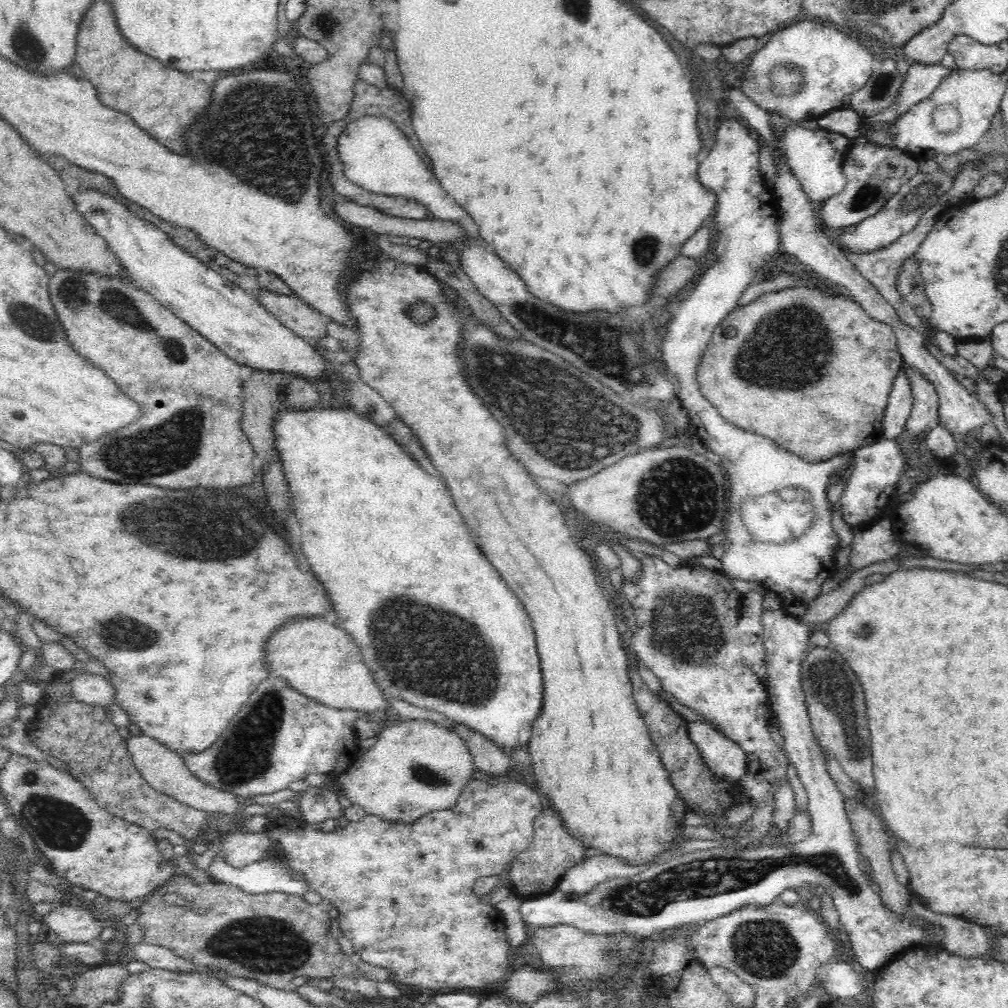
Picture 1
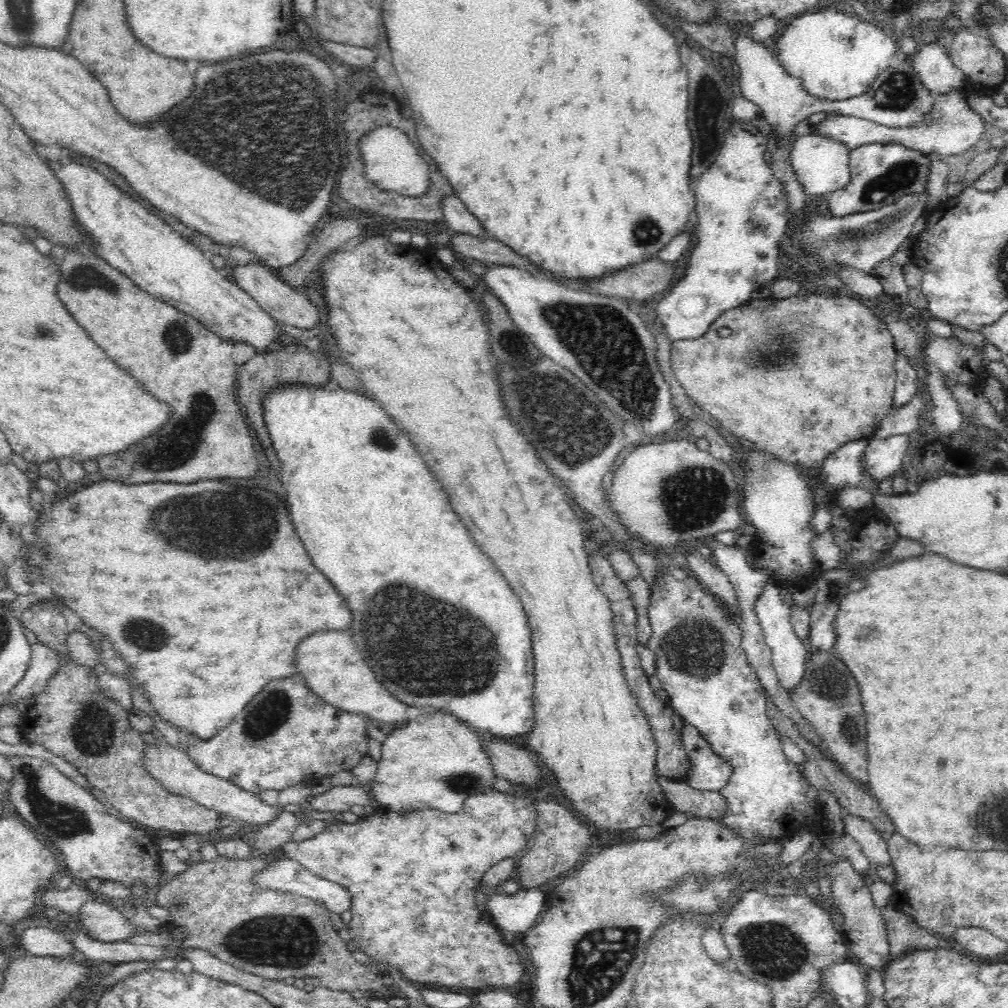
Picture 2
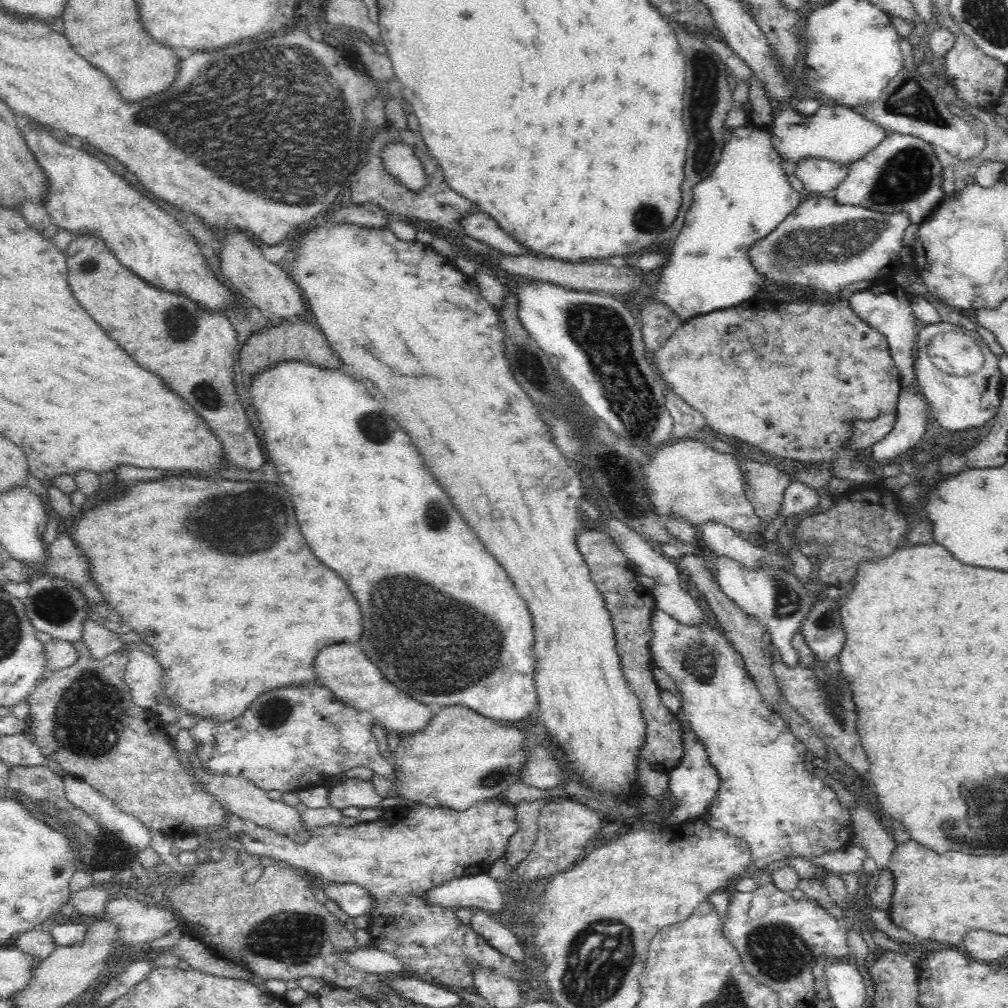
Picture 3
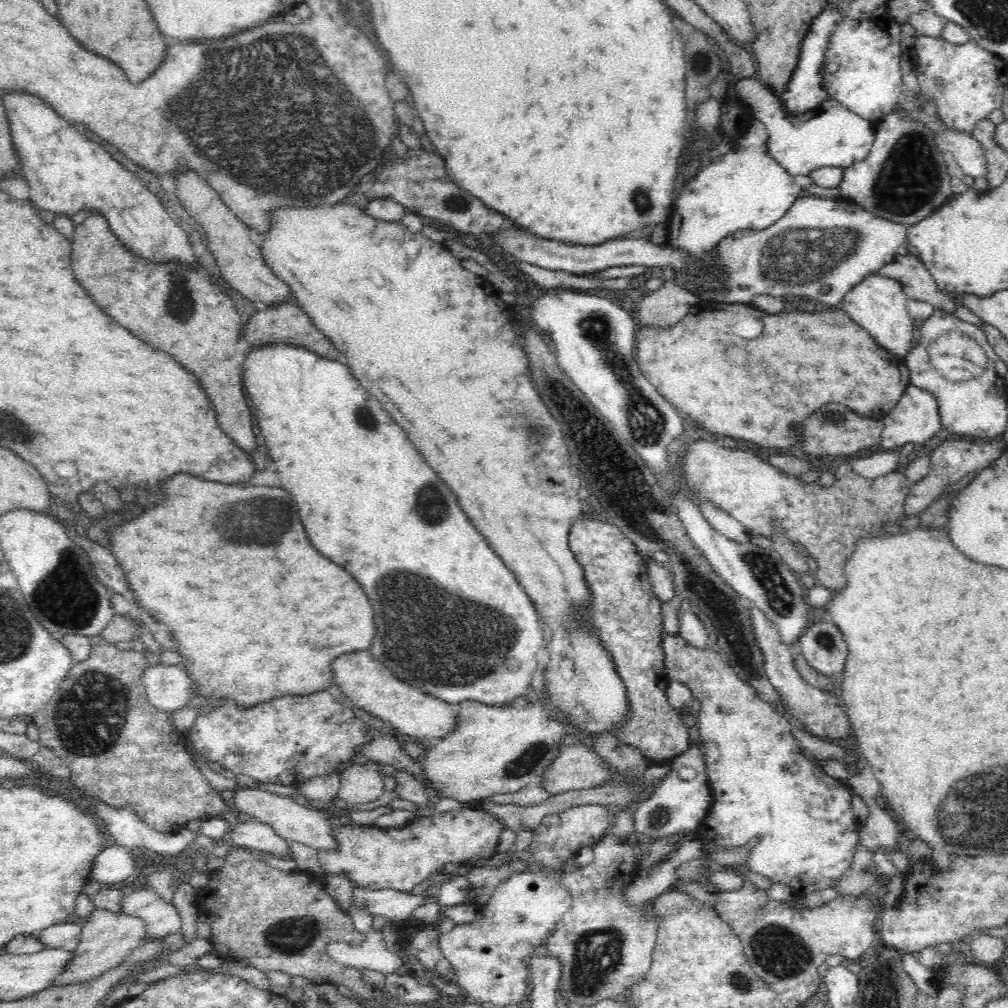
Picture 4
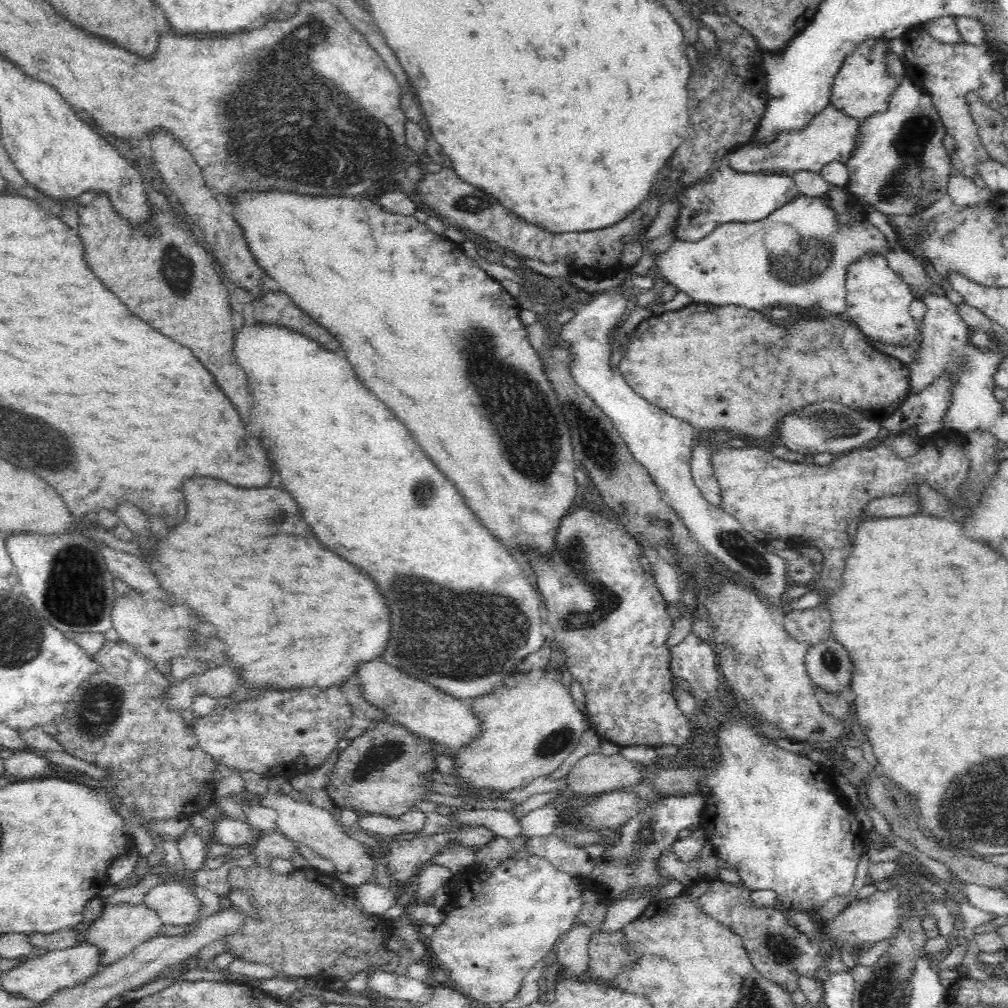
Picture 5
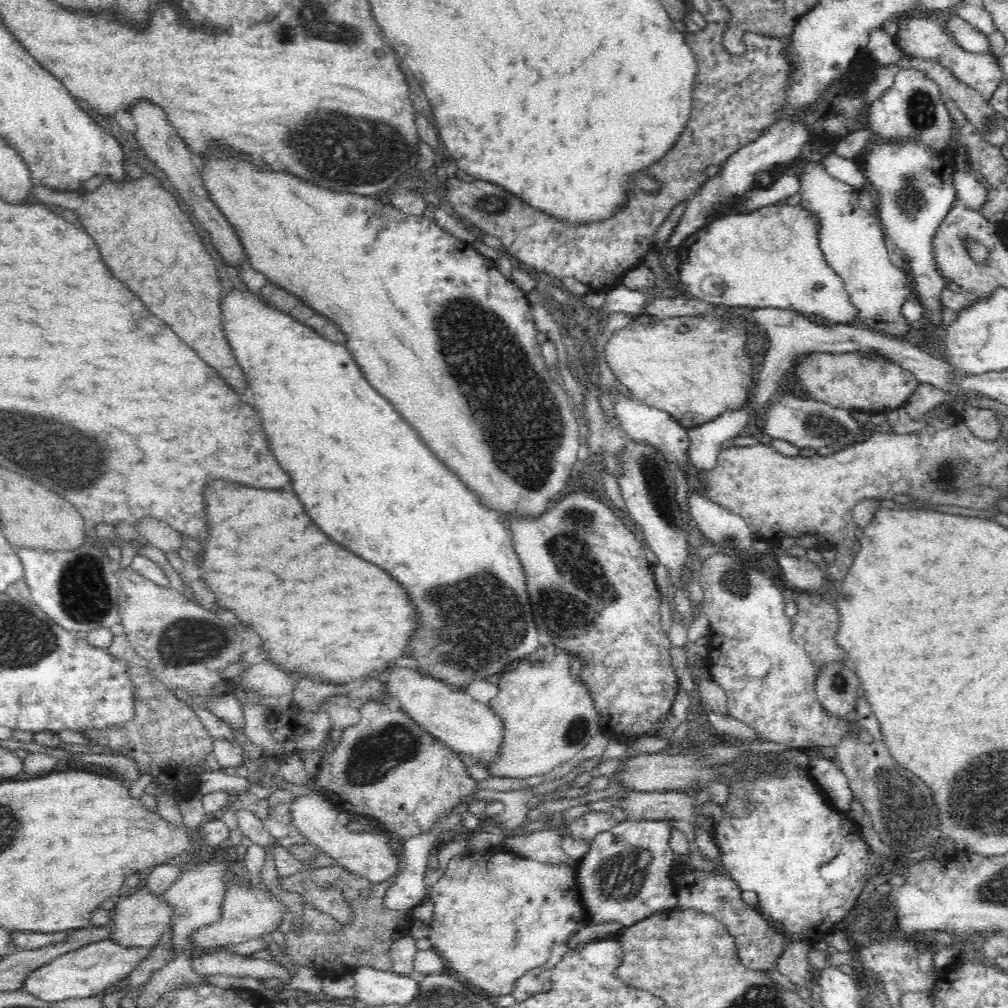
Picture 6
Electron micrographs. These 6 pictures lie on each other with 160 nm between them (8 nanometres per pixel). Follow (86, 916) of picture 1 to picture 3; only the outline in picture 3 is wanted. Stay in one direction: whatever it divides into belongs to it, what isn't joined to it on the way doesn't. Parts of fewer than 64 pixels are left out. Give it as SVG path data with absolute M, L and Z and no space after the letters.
M123 894L109 902L104 916L100 918L119 927L118 939L128 949L142 948L151 940L162 938L177 926L181 926L173 911Z

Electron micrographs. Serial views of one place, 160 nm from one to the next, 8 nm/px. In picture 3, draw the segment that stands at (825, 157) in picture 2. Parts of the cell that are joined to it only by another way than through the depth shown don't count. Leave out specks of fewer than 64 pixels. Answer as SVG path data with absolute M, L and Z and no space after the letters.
M806 158L796 165L795 175L803 182L806 191L819 194L838 188L847 177L848 164L823 158Z

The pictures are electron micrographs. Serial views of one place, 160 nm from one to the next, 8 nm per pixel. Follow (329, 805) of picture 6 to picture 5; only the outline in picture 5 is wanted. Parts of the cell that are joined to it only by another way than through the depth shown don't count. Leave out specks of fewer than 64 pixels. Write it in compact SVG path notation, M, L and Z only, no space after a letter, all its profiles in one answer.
M268 789L266 794L258 795L255 800L261 805L276 810L278 830L281 830L286 838L306 844L316 854L331 860L335 864L335 870L338 870L340 874L352 876L352 878L346 878L346 882L350 886L357 888L374 881L376 862L374 862L374 859L370 859L370 855L366 853L366 848L362 843L344 833L345 828L330 811L312 805L305 800L297 800L280 792L279 789Z

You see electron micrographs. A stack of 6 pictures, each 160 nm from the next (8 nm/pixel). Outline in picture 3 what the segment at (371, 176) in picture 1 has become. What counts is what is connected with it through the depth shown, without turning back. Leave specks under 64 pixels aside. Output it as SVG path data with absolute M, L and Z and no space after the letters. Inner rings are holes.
M388 142L382 150L384 169L409 190L421 192L422 187L428 184L428 177L414 149L401 142ZM473 211L472 214L466 214L460 224L463 226L467 236L470 236L480 242L489 244L491 248L509 254L510 256L516 256L519 254L532 254L540 258L547 258L544 253L536 254L536 251L524 247L520 241L514 239L514 237L508 235L490 215L485 212Z

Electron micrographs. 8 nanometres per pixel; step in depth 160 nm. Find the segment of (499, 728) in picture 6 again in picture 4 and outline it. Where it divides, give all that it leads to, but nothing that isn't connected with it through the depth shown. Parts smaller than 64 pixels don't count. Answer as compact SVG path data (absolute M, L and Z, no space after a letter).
M366 650L340 656L334 664L333 682L345 698L380 720L388 720L400 739L444 738L456 728L456 708L420 688L398 680L384 664L378 664Z

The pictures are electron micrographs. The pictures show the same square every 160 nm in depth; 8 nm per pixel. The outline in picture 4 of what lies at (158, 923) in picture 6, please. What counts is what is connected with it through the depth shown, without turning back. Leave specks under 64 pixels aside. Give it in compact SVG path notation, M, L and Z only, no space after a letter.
M96 909L83 925L78 949L73 952L73 960L64 968L64 972L60 972L60 976L56 976L56 980L52 982L54 986L92 980L110 968L122 964L130 952L139 948L147 940L144 920L123 912L112 913L108 910Z

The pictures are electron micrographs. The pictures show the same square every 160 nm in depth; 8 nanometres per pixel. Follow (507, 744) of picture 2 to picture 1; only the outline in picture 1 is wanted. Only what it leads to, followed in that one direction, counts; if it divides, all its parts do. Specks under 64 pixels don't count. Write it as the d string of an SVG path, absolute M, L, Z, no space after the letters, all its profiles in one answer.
M456 724L450 729L456 731L466 741L468 751L472 754L475 770L482 770L493 776L506 776L511 766L508 751L467 726Z

